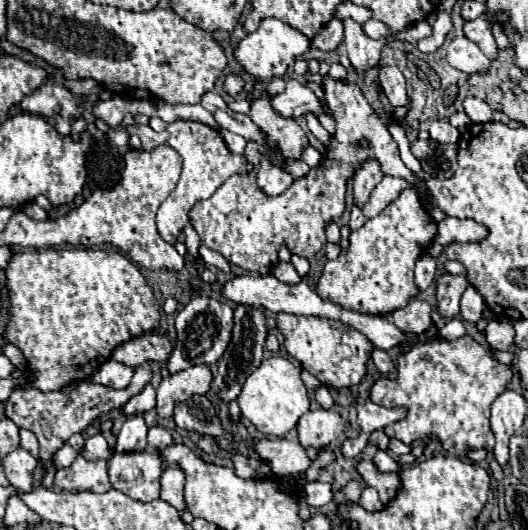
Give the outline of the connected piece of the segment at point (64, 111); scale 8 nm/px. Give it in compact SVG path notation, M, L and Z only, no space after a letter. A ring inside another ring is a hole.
M50 82L34 90L30 96L26 96L20 102L20 108L30 114L38 114L38 116L56 120L55 128L63 136L70 134L71 126L82 114L80 96L72 94L64 86L56 86Z

